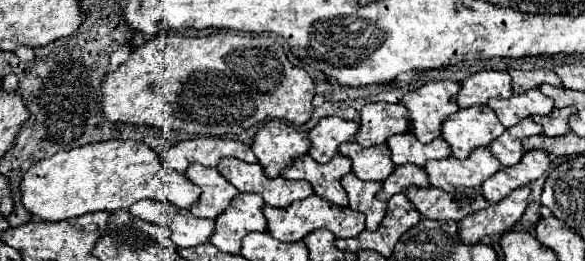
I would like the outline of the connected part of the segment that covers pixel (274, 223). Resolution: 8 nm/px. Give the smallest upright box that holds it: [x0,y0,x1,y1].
[263,195,365,243]

